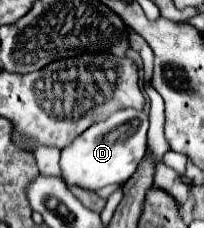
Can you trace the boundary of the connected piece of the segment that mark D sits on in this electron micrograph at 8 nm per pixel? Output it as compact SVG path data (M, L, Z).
M123 108L113 112L107 120L101 120L87 128L71 146L61 150L61 170L69 184L77 184L85 190L99 190L109 184L127 182L145 154L149 118L143 110Z

